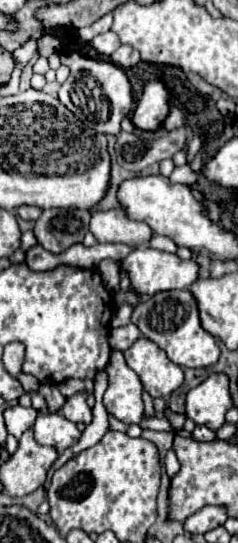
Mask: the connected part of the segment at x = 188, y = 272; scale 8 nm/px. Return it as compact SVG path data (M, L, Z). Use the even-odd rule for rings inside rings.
M137 246L131 250L121 262L121 272L125 272L131 280L131 286L147 296L153 296L161 290L175 290L175 288L189 288L197 280L197 262L181 260L177 254L167 254L161 250L153 250L149 246Z

